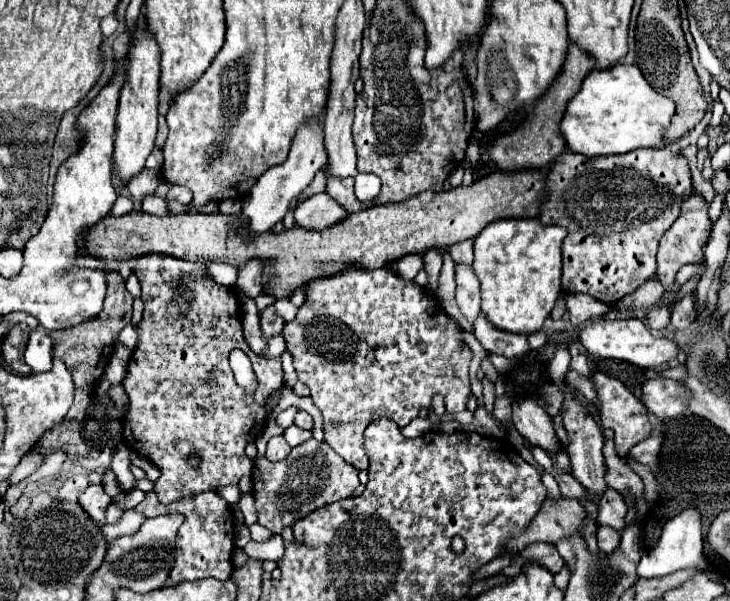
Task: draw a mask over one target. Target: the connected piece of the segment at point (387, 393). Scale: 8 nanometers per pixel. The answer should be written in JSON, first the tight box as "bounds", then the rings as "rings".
{"bounds":[283,268,471,470],"rings":[[[347,268],[343,274],[333,276],[333,278],[319,278],[313,280],[307,288],[307,302],[299,308],[297,318],[289,324],[285,324],[283,328],[283,336],[287,342],[287,348],[293,354],[293,362],[295,362],[295,370],[297,370],[297,378],[309,386],[311,390],[311,398],[315,402],[315,406],[321,410],[323,418],[325,418],[325,442],[339,454],[343,456],[343,460],[347,460],[351,466],[355,466],[357,470],[367,470],[369,468],[369,458],[365,456],[365,448],[363,448],[363,432],[365,428],[385,416],[393,422],[397,422],[401,428],[407,426],[413,418],[419,416],[421,408],[431,408],[431,398],[435,394],[443,394],[445,404],[447,404],[447,412],[457,414],[465,410],[465,402],[467,396],[471,394],[471,382],[469,382],[469,362],[471,362],[471,352],[465,346],[465,342],[461,340],[461,328],[459,324],[447,314],[441,312],[443,308],[439,306],[439,300],[435,296],[427,296],[425,288],[417,286],[413,280],[401,280],[397,274],[393,274],[389,268],[377,268],[377,270],[363,270],[363,268]]]}

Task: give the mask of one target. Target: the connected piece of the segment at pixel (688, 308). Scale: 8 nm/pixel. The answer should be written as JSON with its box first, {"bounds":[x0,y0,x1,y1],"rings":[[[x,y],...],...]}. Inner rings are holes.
{"bounds":[671,294,695,330],"rings":[[[693,294],[683,296],[681,300],[675,302],[673,312],[671,312],[671,326],[675,330],[685,330],[691,326],[691,322],[695,320],[695,302],[693,302]]]}

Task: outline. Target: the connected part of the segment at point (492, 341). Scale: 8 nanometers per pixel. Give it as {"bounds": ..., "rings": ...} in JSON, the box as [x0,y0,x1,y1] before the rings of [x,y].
{"bounds":[473,314,529,358],"rings":[[[485,314],[477,316],[477,320],[473,322],[473,334],[483,344],[483,348],[493,354],[515,358],[517,354],[523,354],[529,350],[525,336],[517,336],[517,334],[509,334],[499,328],[493,328],[493,324],[485,320]]]}

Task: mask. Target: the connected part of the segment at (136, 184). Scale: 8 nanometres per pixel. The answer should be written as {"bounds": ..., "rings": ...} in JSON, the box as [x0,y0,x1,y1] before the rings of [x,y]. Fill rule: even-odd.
{"bounds":[127,168,161,202],"rings":[[[145,168],[145,170],[141,170],[137,176],[133,176],[133,178],[129,180],[127,190],[129,190],[129,194],[133,196],[133,200],[141,202],[141,200],[143,200],[141,196],[147,196],[147,194],[151,194],[153,190],[157,190],[159,182],[161,182],[159,172],[153,172],[153,170]]]}

